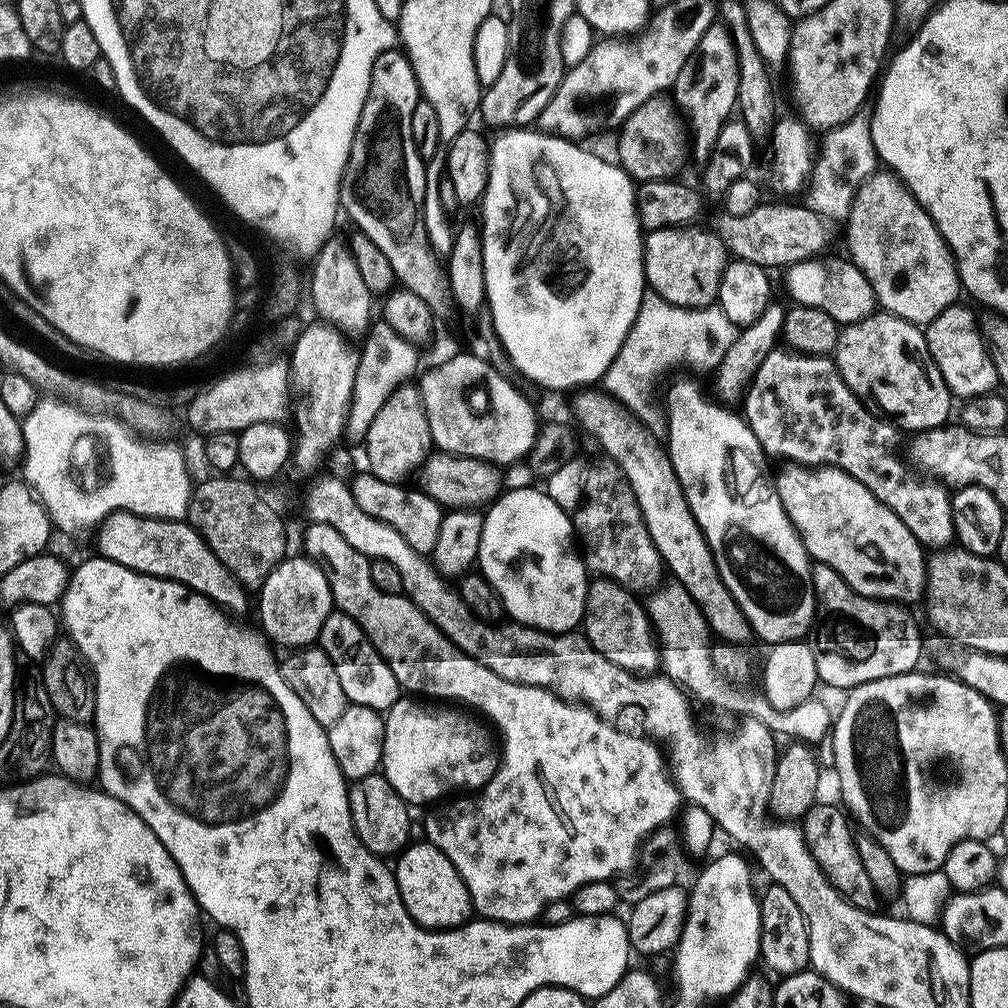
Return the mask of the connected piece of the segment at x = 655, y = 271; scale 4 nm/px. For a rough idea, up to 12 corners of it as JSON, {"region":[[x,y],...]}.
{"region":[[704,228],[643,237],[647,287],[679,308],[717,303],[730,253]]}

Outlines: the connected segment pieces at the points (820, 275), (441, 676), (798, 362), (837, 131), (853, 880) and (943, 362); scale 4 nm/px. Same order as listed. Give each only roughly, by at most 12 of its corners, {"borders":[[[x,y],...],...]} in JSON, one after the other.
{"borders":[[[851,259],[787,265],[796,304],[837,324],[877,311],[876,295]],[[334,526],[303,555],[408,694],[500,727],[424,820],[475,915],[524,926],[630,867],[680,790],[653,741],[515,684]],[[769,352],[742,415],[765,453],[838,467],[921,545],[954,538],[949,489],[871,444],[832,356]],[[875,105],[829,129],[808,175],[805,207],[845,221],[878,166]],[[817,803],[804,841],[825,878],[856,907],[878,897],[843,807]],[[963,303],[926,325],[953,397],[986,396],[996,362]]]}

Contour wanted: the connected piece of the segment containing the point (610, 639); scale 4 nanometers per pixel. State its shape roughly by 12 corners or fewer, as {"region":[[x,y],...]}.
{"region":[[613,580],[588,585],[583,635],[632,672],[658,664],[643,603]]}

